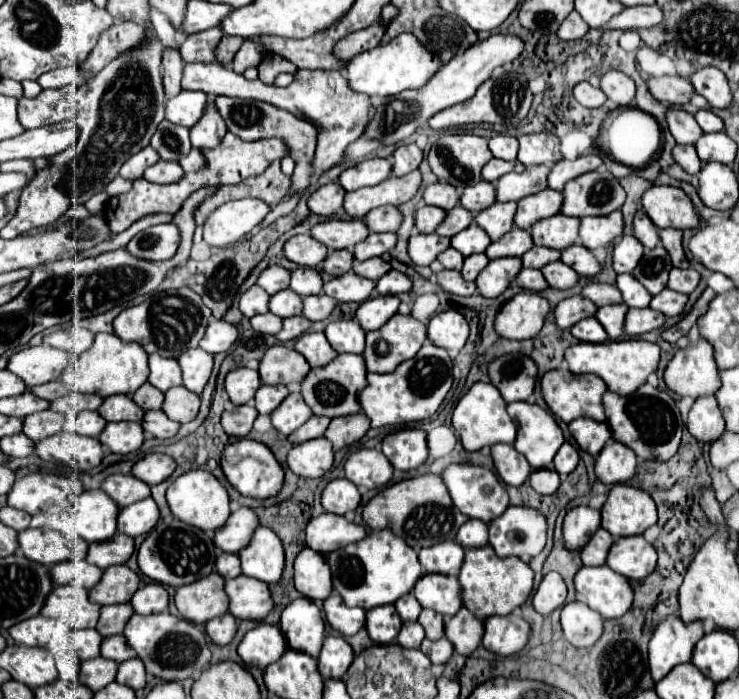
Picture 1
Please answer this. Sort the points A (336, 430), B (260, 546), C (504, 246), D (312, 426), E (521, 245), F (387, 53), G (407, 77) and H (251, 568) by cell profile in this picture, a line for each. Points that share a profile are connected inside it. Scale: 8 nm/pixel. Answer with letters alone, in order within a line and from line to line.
A
B H
C E
D
F G

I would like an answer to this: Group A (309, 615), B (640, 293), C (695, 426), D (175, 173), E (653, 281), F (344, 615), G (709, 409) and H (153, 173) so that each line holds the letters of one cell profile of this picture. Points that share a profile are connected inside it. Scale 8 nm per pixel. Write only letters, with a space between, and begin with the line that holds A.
A
B
C G
D H
E
F

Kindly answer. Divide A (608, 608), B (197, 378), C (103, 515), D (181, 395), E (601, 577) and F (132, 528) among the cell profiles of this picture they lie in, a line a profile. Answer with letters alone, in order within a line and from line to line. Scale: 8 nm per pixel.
A E
B
C
D
F

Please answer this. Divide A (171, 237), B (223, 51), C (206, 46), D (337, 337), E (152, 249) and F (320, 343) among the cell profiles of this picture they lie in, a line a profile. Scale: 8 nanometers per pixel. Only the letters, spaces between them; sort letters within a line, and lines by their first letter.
A E
B
C
D
F

